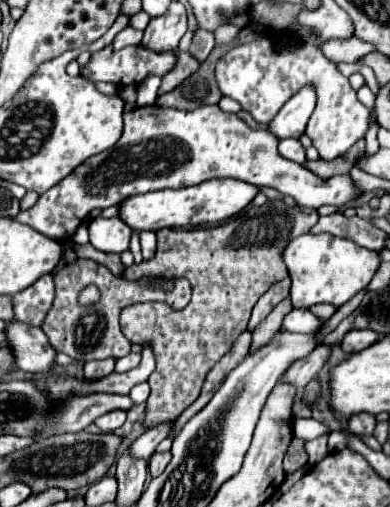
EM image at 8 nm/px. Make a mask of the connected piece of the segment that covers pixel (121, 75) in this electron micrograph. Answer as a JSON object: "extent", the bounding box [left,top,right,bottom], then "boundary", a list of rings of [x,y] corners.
{"extent":[85,47,177,87],"boundary":[[[105,47],[97,53],[91,55],[91,61],[85,67],[85,75],[91,81],[109,81],[117,87],[125,87],[125,85],[141,85],[143,79],[147,79],[149,75],[157,75],[163,77],[165,73],[169,73],[177,63],[177,55],[175,51],[165,51],[165,53],[153,53],[145,47],[125,47],[121,51],[113,51],[111,47]]]}

